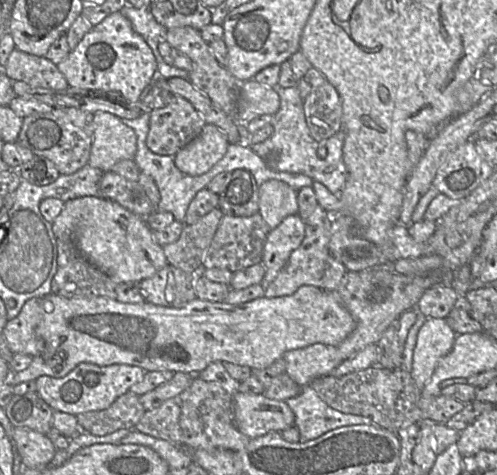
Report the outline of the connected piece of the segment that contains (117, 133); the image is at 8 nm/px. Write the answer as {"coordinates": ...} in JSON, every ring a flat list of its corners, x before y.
{"coordinates":[[96,112,93,129,89,166,109,172,118,161,134,159,137,135,121,118,109,112]]}

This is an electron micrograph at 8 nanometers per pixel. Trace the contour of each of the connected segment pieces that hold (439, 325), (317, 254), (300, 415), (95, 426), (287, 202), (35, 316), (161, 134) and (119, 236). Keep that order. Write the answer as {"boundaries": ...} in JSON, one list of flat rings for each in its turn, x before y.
{"boundaries":[[[428,318,421,326,410,372,420,390,431,379,439,361,450,352,457,335,446,318]],[[317,205,306,219,305,236,300,246,295,249,286,265,280,270,273,282,265,286,264,297,275,298,294,294,301,286,309,285,322,290,335,292,342,277,346,274,345,266,336,260,329,251,330,228,333,215]],[[310,385,285,402,295,415,294,426,299,430,299,442,307,442,343,426,373,423,368,417,343,413,328,406]],[[127,392,105,410,85,412,76,417,82,431,105,436,121,429,134,429,145,412,139,396]],[[271,179,259,186,258,213,272,230,284,218,298,214,297,191,288,184]],[[31,298,25,302,17,317,8,320,4,338,13,354,36,357,43,352,43,342,37,334,42,319,43,298]],[[173,95,166,106,150,112,146,145,155,154,175,156,201,133,205,124,188,100]],[[83,196,68,200,61,213,52,222,52,230,59,240,71,239,85,259,117,282,138,284,168,265,163,247,154,240,153,231,147,225,145,217,134,214,111,199]]]}

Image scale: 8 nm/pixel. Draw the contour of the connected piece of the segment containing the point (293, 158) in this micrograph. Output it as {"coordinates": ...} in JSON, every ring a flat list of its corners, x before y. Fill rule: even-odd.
{"coordinates":[[297,86,283,88,274,87,280,97,280,107,272,118,273,134,265,141,250,145,250,148,262,159,268,159,271,154,278,157,273,170,304,174,313,181,324,185,332,194,339,194,346,182,346,166,343,160,345,133,341,129,334,136,317,142,310,134,303,112,303,99],[324,146,327,150,324,159,319,158,317,149]]}

